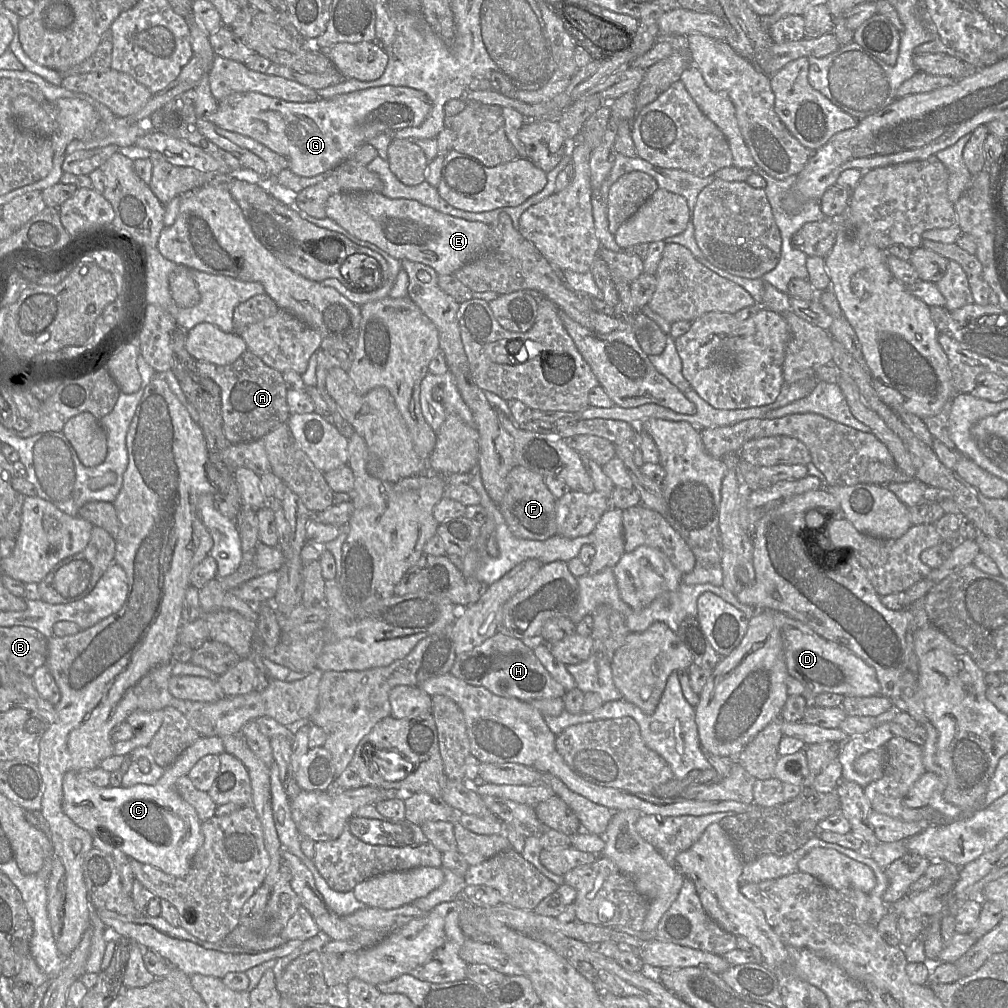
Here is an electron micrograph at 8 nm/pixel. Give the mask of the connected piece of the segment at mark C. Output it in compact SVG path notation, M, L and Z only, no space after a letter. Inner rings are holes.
M211 736L211 737L200 737L195 743L193 743L191 746L189 746L175 761L173 764L171 764L169 767L165 769L164 774L159 779L159 781L155 785L146 785L146 784L137 784L128 788L124 787L98 787L94 784L92 784L90 781L85 779L81 776L81 773L78 771L68 771L64 774L63 777L63 803L62 803L62 810L63 812L79 827L82 828L82 823L90 822L90 825L101 825L102 827L105 827L109 830L109 832L105 832L104 830L101 830L102 836L104 837L107 833L107 838L110 838L111 836L116 838L116 841L111 840L109 842L107 839L105 839L106 842L110 843L114 847L118 847L123 853L125 853L129 858L133 858L141 863L152 865L163 872L167 874L171 874L176 877L183 877L185 876L192 863L192 859L198 849L202 846L204 842L204 836L201 831L201 825L202 822L200 821L196 810L193 806L191 806L189 803L187 803L177 792L176 790L176 781L184 775L188 775L189 771L192 769L192 767L197 763L198 760L200 760L202 757L209 755L209 754L216 754L220 755L223 752L225 752L223 741L221 737L218 736Z

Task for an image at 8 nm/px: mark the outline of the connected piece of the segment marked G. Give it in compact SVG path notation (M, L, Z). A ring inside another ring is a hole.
M385 85L381 87L364 89L352 93L341 94L328 99L322 98L314 102L305 102L305 103L288 102L258 92L239 92L239 93L230 94L229 96L225 97L221 101L218 101L217 111L209 116L209 121L212 122L216 127L220 127L227 131L236 132L241 135L247 136L261 143L271 151L284 156L288 160L289 169L293 173L302 177L313 177L325 173L329 170L333 170L334 168L342 164L345 160L347 160L349 157L351 157L359 147L361 147L363 144L368 143L369 140L371 140L372 138L380 134L393 135L396 131L402 128L417 127L421 125L427 118L430 110L431 110L431 103L429 98L424 92L409 87L403 87L403 86Z

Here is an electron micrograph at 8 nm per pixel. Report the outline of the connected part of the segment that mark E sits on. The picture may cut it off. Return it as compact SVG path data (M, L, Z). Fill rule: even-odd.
M344 192L330 196L326 203L326 217L335 221L350 234L368 241L397 260L407 259L433 268L439 276L454 275L463 265L495 246L489 225L453 217L422 205L415 200L390 199L378 192Z

